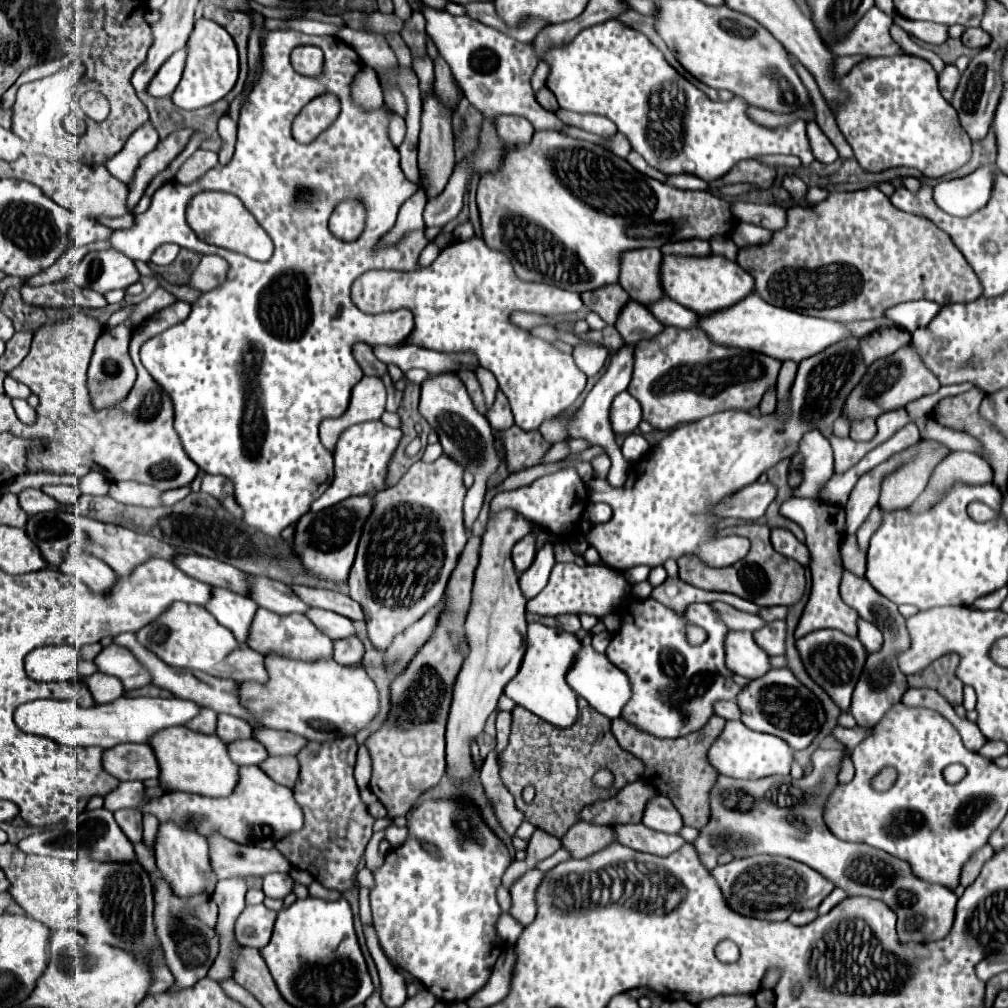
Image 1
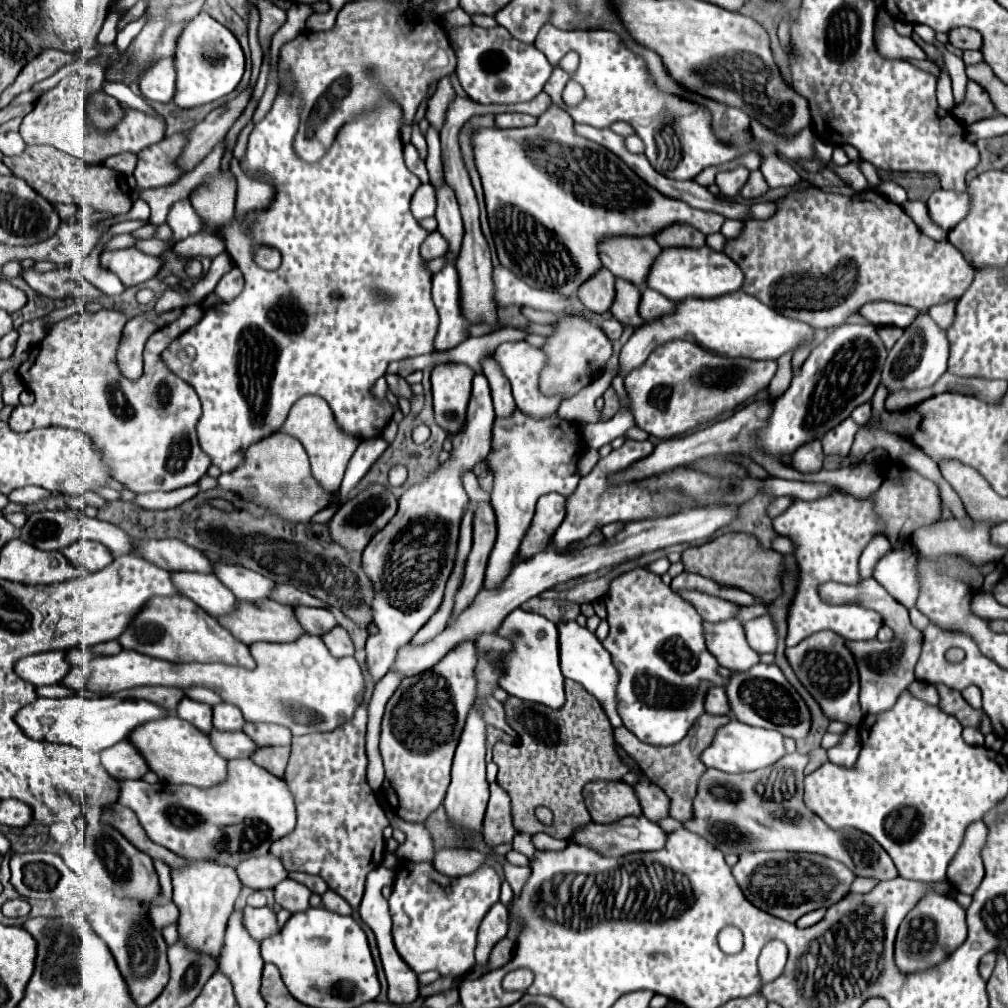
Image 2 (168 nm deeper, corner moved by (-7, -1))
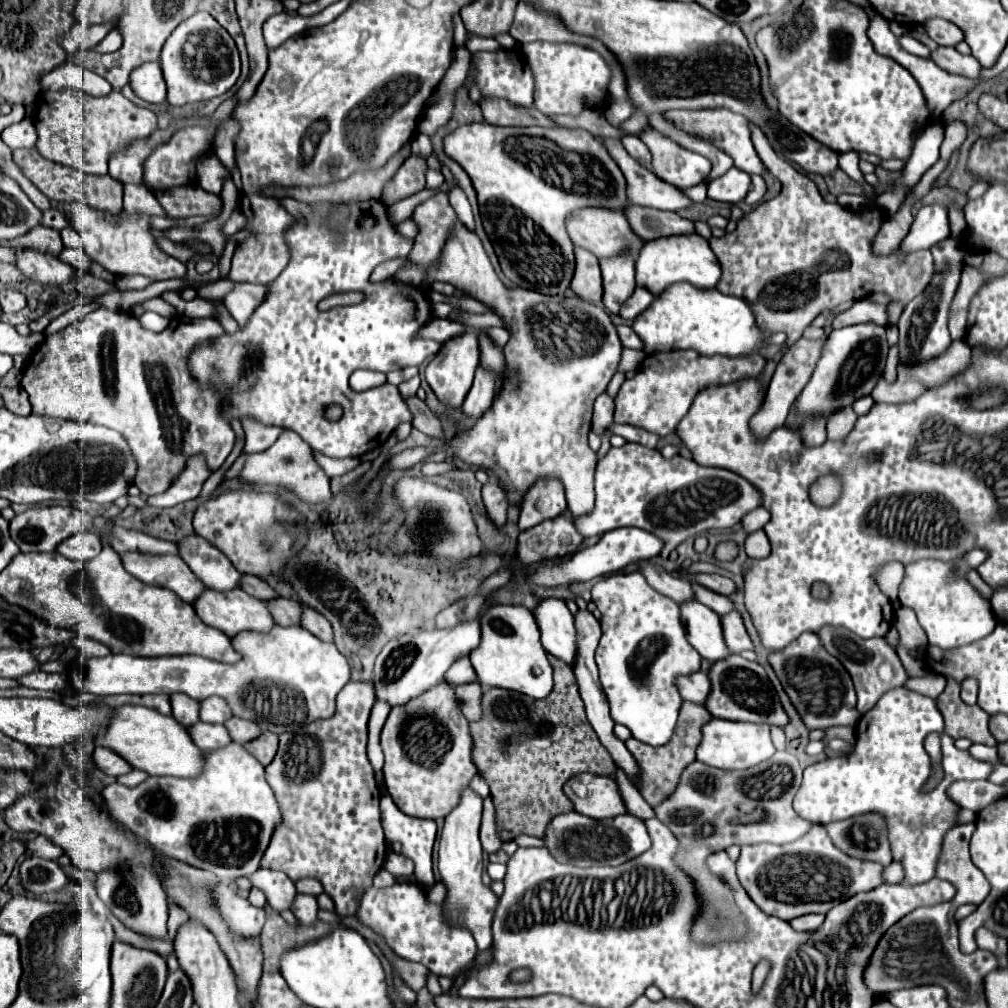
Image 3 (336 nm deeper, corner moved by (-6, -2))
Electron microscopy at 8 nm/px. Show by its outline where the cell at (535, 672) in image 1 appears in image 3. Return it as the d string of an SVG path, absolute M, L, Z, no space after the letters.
M491 606L481 616L481 644L469 654L481 686L515 690L531 698L545 698L553 690L553 668L541 644L539 628L531 610L523 606Z

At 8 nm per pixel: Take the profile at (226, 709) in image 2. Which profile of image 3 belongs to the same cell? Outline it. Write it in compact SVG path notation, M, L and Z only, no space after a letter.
M211 696L209 700L201 702L201 722L209 724L225 724L233 716L229 704L221 700L219 696Z

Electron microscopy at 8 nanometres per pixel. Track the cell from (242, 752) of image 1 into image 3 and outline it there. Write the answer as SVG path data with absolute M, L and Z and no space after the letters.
M197 722L193 728L189 728L189 734L191 734L193 742L205 752L211 752L215 748L225 748L227 744L233 742L229 736L229 730L221 724Z

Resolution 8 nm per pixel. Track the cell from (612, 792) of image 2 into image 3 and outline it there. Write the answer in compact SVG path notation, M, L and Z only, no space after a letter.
M581 774L581 776L575 776L571 779L579 780L575 780L571 786L569 786L568 780L563 786L563 790L571 798L575 812L589 816L589 818L595 818L595 820L627 814L619 786L613 778L595 776L595 774Z

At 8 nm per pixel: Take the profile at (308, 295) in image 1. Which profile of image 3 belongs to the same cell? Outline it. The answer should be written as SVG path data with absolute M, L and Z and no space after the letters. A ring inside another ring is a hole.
M315 202L309 204L309 208L311 216L295 220L285 232L285 242L291 250L291 260L287 268L271 284L265 286L267 292L261 306L237 332L221 334L217 338L199 342L189 354L189 372L201 384L217 390L223 404L221 412L227 422L235 418L241 420L245 416L257 418L257 422L261 424L293 428L297 434L301 434L305 442L309 442L315 450L325 452L327 456L359 458L375 448L381 448L389 434L401 422L411 422L411 412L403 402L397 387L377 386L365 392L355 392L349 388L349 376L359 368L391 372L405 366L419 366L421 362L433 358L439 352L441 344L419 336L419 330L427 326L433 316L431 302L421 288L399 282L397 276L391 276L381 282L369 280L377 264L393 258L407 258L413 248L413 238L399 234L399 230L389 218L389 212L387 216L379 216L365 210L357 222L351 216L343 220L339 228L333 228L329 226L329 216L335 210L333 202ZM349 290L363 292L365 300L351 308L331 308L327 312L317 310L319 300L323 300L325 296ZM331 404L343 408L343 416L335 422L327 420L325 416Z

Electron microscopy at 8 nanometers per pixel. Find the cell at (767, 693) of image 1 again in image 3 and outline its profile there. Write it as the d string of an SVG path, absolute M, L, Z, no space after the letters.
M733 654L721 662L715 662L709 670L711 694L707 698L705 708L723 720L733 722L755 722L755 724L771 724L785 728L789 724L789 716L785 714L779 696L771 690L771 682L767 680L767 672L761 664L749 662L739 654Z

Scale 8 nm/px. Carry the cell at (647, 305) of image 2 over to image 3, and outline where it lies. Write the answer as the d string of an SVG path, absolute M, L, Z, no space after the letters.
M637 288L633 292L633 296L621 306L619 316L625 320L635 320L641 312L645 312L645 308L649 308L649 304L655 300L655 296L651 296L645 288Z

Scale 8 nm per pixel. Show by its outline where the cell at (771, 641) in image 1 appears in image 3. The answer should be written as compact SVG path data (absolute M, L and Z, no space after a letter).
M731 612L727 616L723 616L723 636L725 642L729 644L729 650L733 654L739 654L743 650L753 650L753 642L747 634L747 628L743 624L743 616L741 612Z

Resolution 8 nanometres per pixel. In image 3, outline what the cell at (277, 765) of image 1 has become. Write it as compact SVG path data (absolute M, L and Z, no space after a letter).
M265 732L259 738L245 744L247 752L251 752L263 766L269 766L273 762L273 756L277 754L277 746L279 746L279 738L273 732Z

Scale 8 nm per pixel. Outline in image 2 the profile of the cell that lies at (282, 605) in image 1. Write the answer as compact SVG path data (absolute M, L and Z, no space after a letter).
M212 563L214 575L234 593L240 601L258 601L266 599L270 591L274 589L272 579L266 579L264 575L258 575L256 571L250 571L240 565L226 565L226 563Z

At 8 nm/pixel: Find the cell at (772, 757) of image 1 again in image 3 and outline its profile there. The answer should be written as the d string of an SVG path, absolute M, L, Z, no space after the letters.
M713 718L703 726L703 740L697 748L697 760L723 770L745 770L769 760L773 754L775 754L775 746L771 742L767 724L731 722L721 718Z

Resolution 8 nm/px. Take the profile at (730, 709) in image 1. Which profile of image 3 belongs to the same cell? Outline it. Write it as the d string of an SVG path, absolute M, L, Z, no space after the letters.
M693 672L689 676L681 676L677 680L679 686L679 694L683 700L693 702L693 704L705 704L705 700L709 698L711 692L711 684L709 684L709 676L705 672Z

